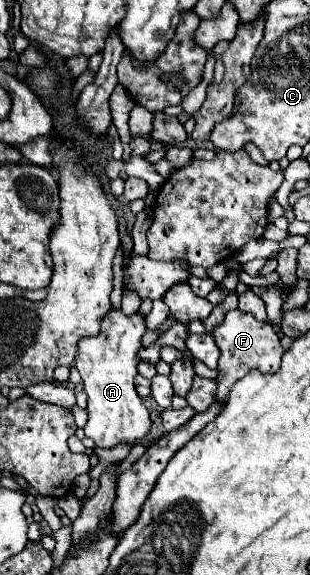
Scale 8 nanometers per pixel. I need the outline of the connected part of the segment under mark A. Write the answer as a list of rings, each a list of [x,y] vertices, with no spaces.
[[[111,308],[101,318],[101,332],[79,340],[75,366],[89,396],[89,420],[83,430],[85,436],[95,440],[97,448],[111,448],[119,442],[137,444],[151,428],[149,412],[133,384],[133,378],[137,376],[141,336],[145,330],[147,322],[141,312],[127,316],[121,308]]]

